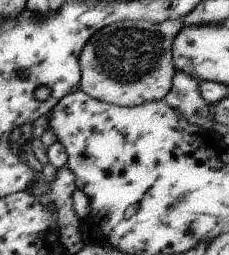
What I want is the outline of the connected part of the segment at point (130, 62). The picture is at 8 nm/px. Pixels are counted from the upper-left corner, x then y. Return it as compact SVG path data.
M182 19L153 24L146 20L111 23L89 38L79 55L80 88L97 100L134 107L164 98L171 90L173 68L171 46L184 26Z

